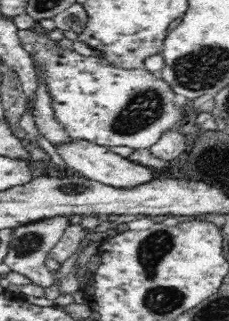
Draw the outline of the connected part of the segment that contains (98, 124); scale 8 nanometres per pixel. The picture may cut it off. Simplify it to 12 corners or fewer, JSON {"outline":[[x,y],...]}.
{"outline":[[17,32],[71,140],[149,149],[187,109],[146,68]]}

